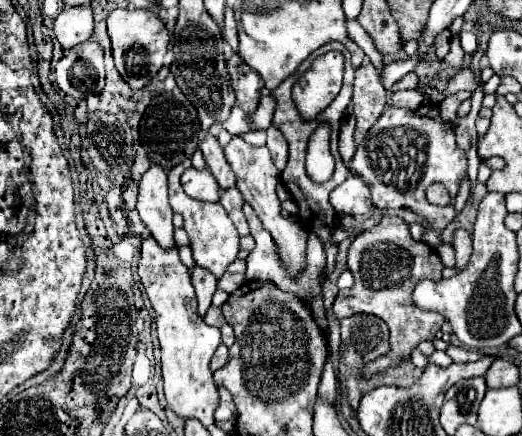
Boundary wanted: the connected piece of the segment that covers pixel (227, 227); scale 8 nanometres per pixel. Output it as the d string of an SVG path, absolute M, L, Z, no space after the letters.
M186 158L184 162L180 162L178 166L174 166L168 172L168 184L170 184L170 206L174 212L180 212L184 216L184 230L190 236L190 248L194 252L194 260L198 266L210 270L216 278L220 278L226 268L236 260L236 254L240 250L240 236L236 232L236 226L232 224L232 220L228 218L226 210L220 204L208 204L208 202L198 202L194 198L190 198L180 184L180 176L184 174L184 170L188 170L192 164Z

